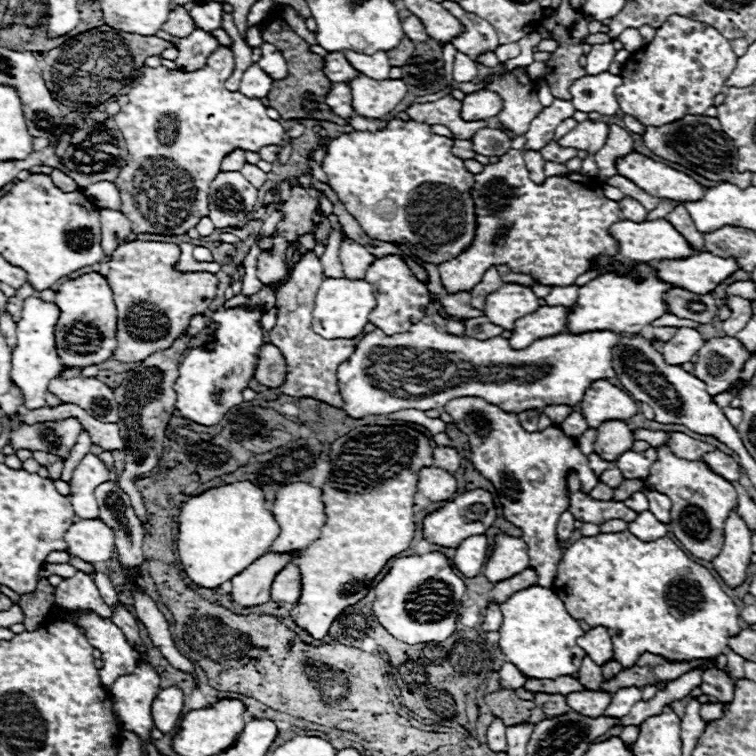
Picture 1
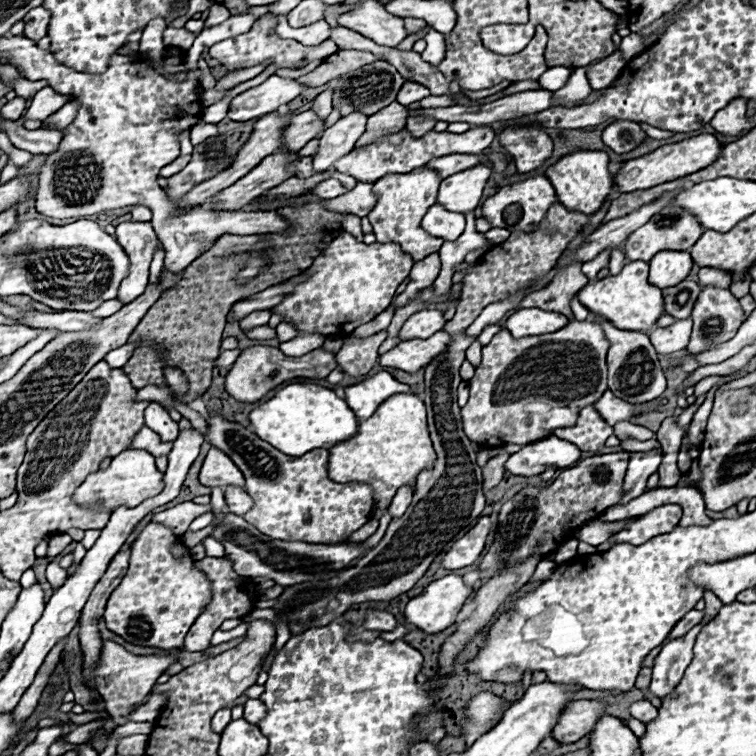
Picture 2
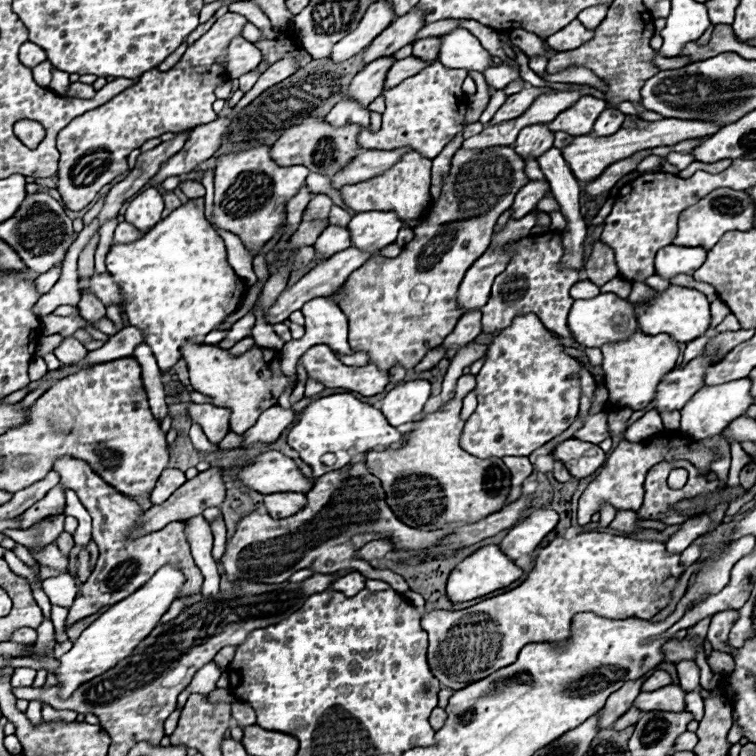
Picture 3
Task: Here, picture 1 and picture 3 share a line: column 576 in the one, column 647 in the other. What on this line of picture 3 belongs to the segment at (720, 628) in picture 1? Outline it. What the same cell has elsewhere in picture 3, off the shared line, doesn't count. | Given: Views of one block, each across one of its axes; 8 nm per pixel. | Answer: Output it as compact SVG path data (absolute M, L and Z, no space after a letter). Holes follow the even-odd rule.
M602 532L556 538L538 550L534 568L518 588L466 610L434 610L422 616L422 628L430 638L430 670L444 688L456 690L514 664L526 644L564 644L572 634L572 618L578 612L596 612L610 620L648 620L670 604L670 592L682 574L680 554L668 554L660 542Z

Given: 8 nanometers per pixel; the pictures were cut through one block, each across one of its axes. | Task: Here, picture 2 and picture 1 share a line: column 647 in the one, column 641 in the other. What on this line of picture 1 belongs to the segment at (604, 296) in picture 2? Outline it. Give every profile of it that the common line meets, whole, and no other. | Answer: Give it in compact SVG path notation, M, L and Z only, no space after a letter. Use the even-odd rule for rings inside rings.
M636 264L630 274L604 274L580 288L578 300L572 306L572 316L568 316L568 332L592 332L592 330L612 330L624 334L638 334L644 326L652 324L656 318L668 314L664 294L674 286L662 282L656 268L650 264Z

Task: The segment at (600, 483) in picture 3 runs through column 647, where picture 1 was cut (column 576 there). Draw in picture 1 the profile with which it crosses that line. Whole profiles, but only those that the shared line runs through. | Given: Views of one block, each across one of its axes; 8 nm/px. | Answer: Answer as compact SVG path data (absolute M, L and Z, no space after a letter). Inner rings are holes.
M484 398L450 400L444 412L454 418L454 426L470 436L470 460L474 468L496 486L504 518L524 532L522 540L528 544L530 566L538 576L538 584L552 588L556 564L564 552L556 540L556 522L560 514L570 508L566 476L574 470L586 494L598 484L598 478L588 466L588 458L580 452L576 440L568 438L560 428L550 426L542 432L526 432L516 414L506 414Z

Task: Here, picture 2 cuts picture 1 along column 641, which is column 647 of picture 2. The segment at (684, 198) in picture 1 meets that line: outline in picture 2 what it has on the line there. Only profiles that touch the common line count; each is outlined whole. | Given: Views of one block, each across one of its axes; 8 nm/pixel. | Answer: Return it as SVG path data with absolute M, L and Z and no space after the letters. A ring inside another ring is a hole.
M700 134L694 138L686 138L686 140L676 142L676 144L660 146L646 156L624 162L624 166L618 172L614 172L614 182L616 182L620 194L634 192L634 190L646 190L646 188L658 186L662 182L670 182L670 180L688 176L690 172L696 172L696 170L712 164L712 160L716 160L716 156L720 156L722 150L724 150L724 146L712 134Z

